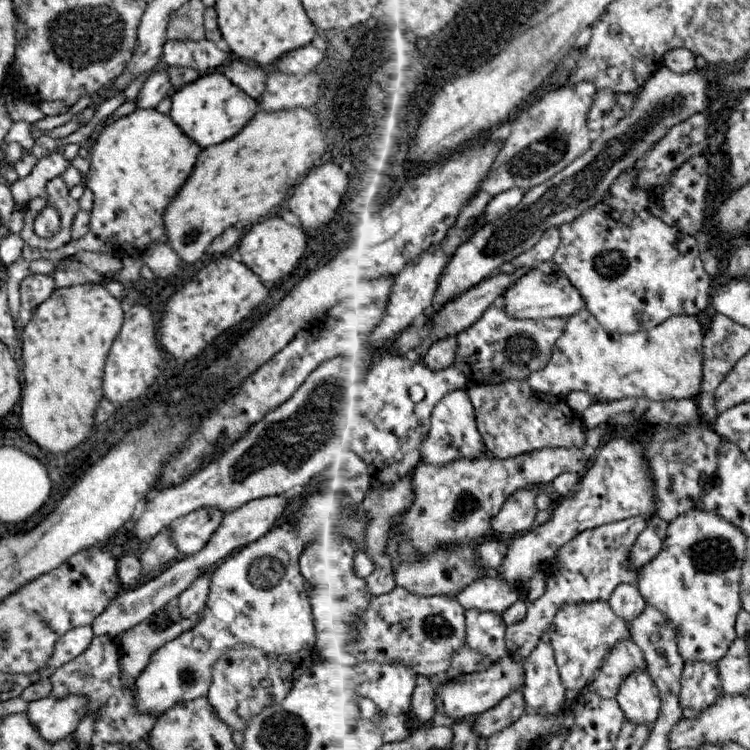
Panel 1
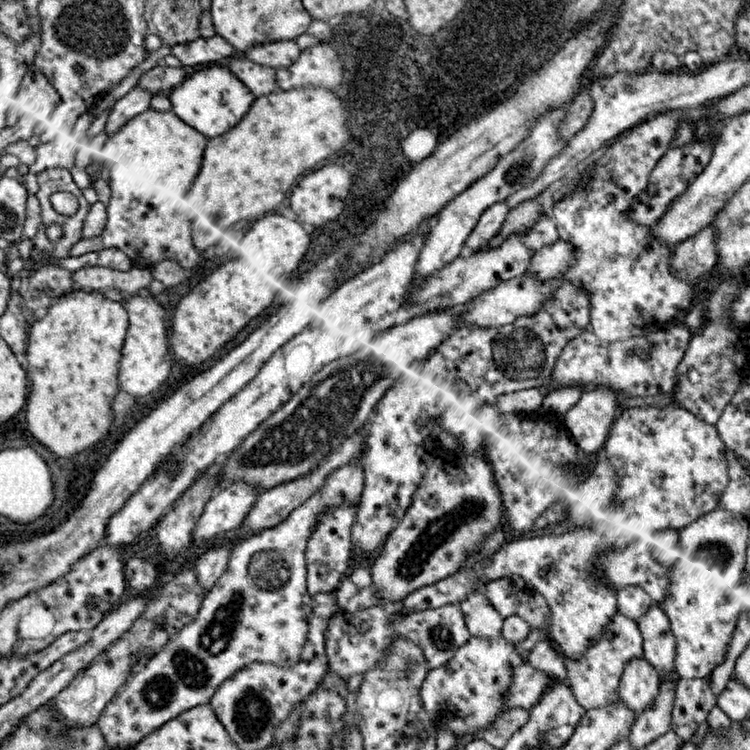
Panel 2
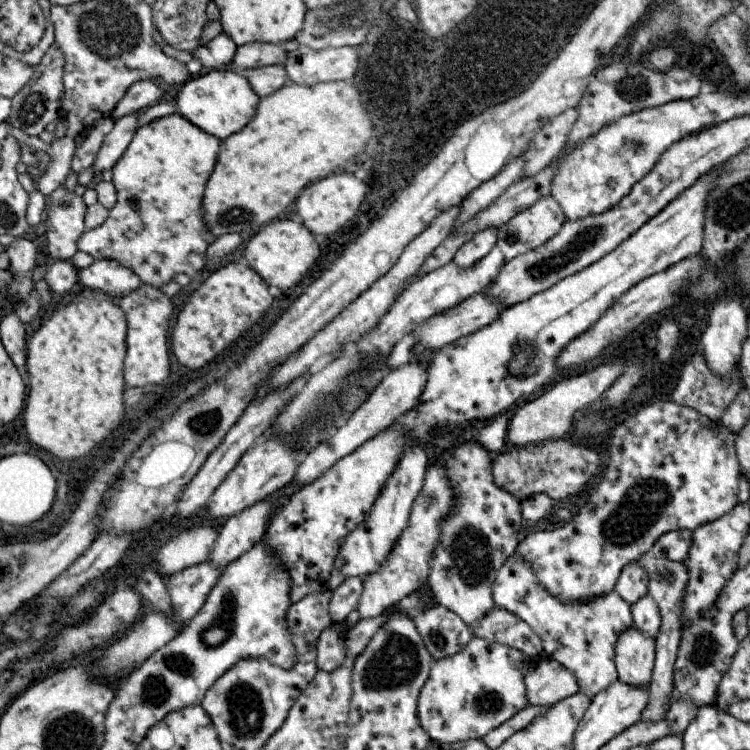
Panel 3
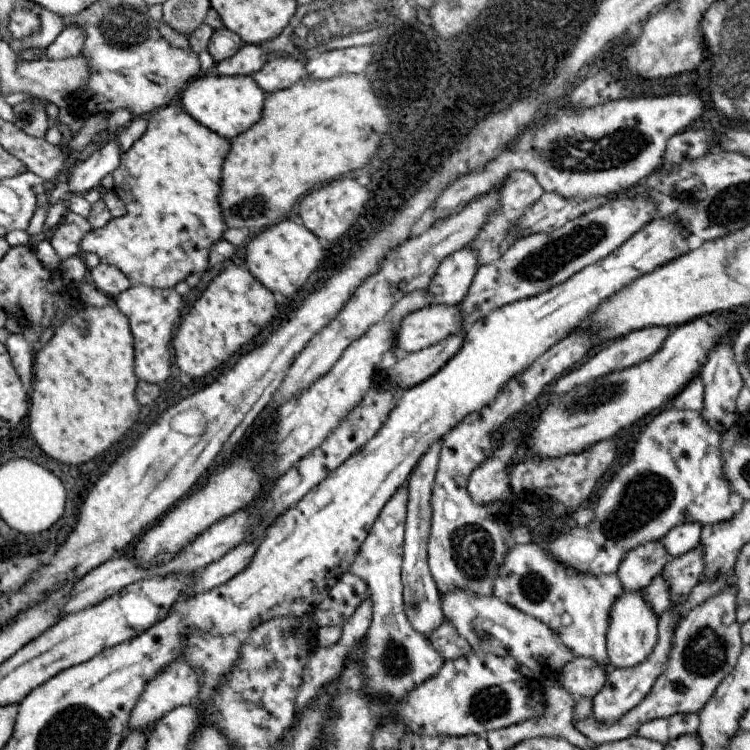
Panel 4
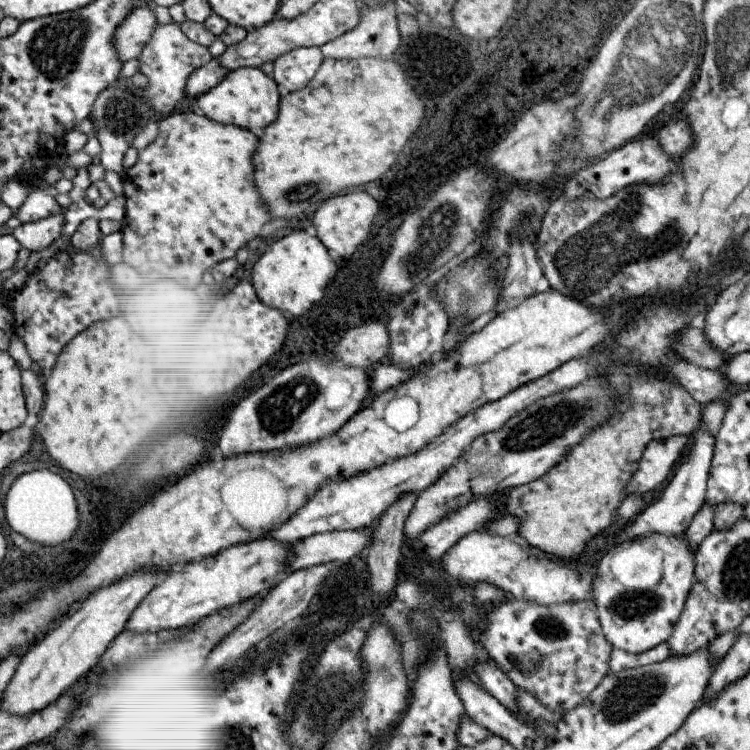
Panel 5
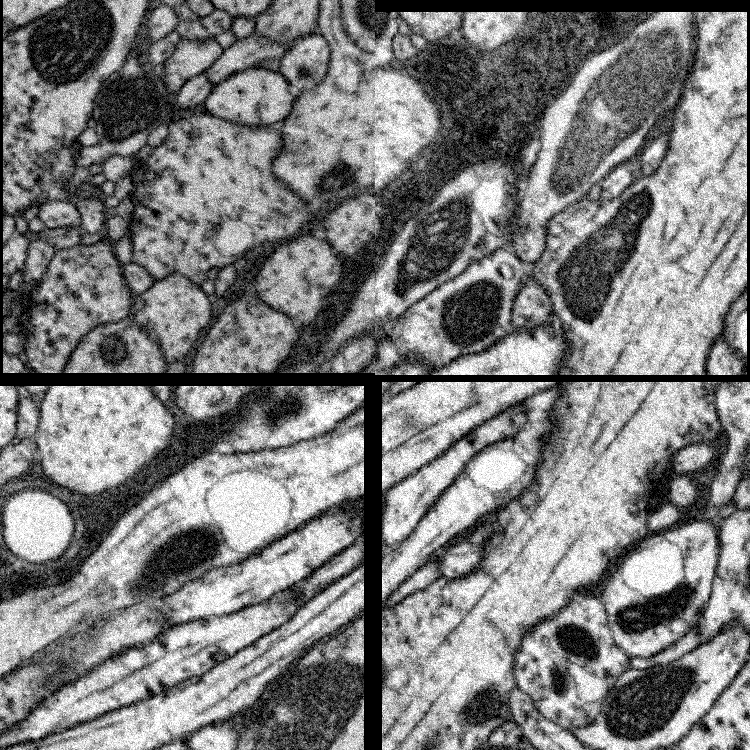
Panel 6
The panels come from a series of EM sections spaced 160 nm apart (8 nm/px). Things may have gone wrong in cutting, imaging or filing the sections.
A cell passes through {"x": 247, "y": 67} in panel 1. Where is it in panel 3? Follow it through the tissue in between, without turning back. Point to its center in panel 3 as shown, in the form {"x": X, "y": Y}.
{"x": 264, "y": 81}

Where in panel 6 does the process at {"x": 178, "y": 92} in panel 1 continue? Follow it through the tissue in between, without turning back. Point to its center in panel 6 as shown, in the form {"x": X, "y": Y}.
{"x": 258, "y": 97}

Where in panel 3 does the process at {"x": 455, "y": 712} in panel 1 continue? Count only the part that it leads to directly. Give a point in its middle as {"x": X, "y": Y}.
{"x": 546, "y": 683}

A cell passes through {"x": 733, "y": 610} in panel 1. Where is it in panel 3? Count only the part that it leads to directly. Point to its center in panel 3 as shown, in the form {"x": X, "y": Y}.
{"x": 713, "y": 558}

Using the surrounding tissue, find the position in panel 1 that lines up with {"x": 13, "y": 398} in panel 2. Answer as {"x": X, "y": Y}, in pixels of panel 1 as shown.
{"x": 9, "y": 400}

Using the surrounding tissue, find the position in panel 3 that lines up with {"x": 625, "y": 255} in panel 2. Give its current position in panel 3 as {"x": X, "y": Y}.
{"x": 629, "y": 257}

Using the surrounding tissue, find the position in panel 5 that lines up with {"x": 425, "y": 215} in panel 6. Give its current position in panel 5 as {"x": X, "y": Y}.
{"x": 428, "y": 204}

